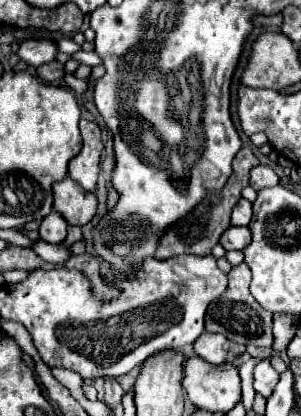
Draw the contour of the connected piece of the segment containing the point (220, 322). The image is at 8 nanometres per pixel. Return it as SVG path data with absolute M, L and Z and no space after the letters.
M243 262L239 266L235 266L229 274L229 286L227 292L221 294L217 300L213 300L213 304L209 304L207 314L205 314L205 330L207 332L217 332L217 334L225 334L227 340L233 340L237 344L253 344L253 346L265 346L269 348L273 344L273 314L265 312L257 300L251 296L249 292L249 282L251 282L251 272L249 266Z

